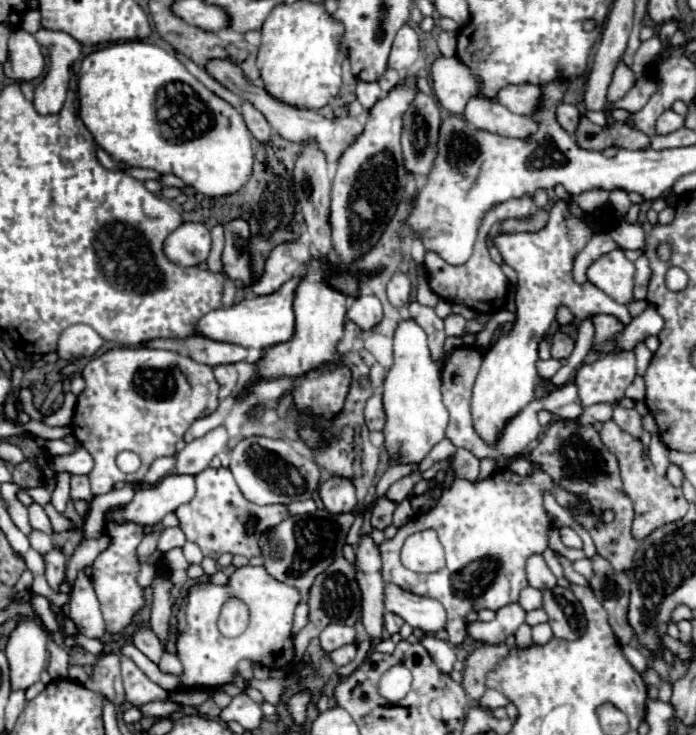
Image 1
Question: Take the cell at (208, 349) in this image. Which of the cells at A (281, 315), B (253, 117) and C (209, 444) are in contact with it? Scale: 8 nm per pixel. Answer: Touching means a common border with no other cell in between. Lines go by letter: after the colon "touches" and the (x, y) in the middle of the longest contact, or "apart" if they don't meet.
A: touches (221, 340)
B: apart
C: apart

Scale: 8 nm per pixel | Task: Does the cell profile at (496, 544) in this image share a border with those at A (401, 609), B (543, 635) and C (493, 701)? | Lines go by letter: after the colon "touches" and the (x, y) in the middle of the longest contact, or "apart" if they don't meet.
A: touches (424, 596)
B: apart
C: apart

